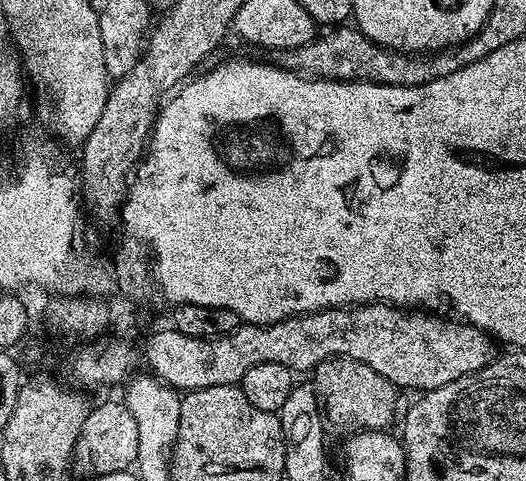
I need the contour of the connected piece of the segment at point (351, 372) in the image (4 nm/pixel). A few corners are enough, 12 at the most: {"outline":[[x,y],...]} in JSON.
{"outline":[[327,359],[310,375],[336,435],[391,428],[398,388],[370,365]]}

